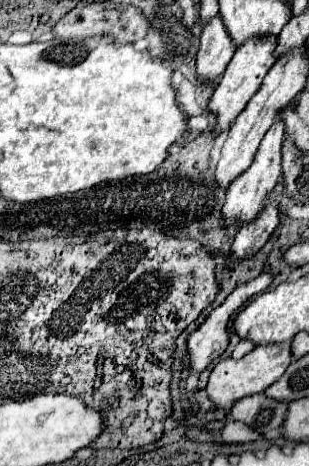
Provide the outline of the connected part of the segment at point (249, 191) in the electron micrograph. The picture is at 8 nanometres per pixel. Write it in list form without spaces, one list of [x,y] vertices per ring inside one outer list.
[[[278,117],[272,127],[266,131],[266,135],[260,141],[260,147],[254,155],[252,165],[246,169],[246,173],[240,173],[226,191],[226,205],[224,205],[224,217],[228,225],[242,225],[242,221],[252,221],[262,207],[262,201],[266,199],[266,193],[274,189],[278,183],[278,177],[282,175],[280,167],[280,149],[282,149],[282,137],[284,137],[284,121]]]

